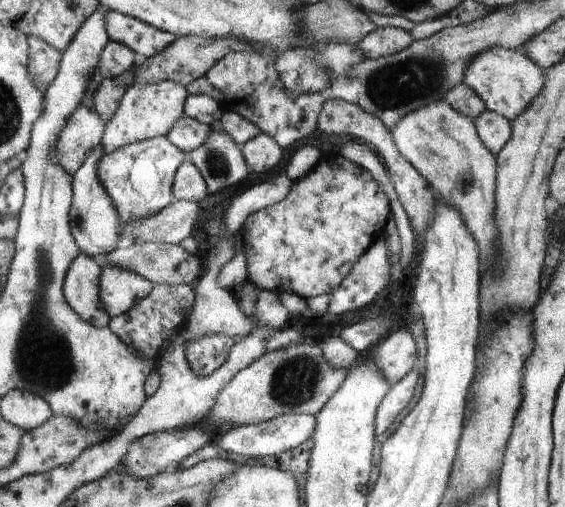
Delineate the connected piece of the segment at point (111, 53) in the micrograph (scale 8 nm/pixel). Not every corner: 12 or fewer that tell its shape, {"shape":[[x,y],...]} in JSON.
{"shape":[[111,40],[100,57],[101,78],[113,79],[142,57]]}

